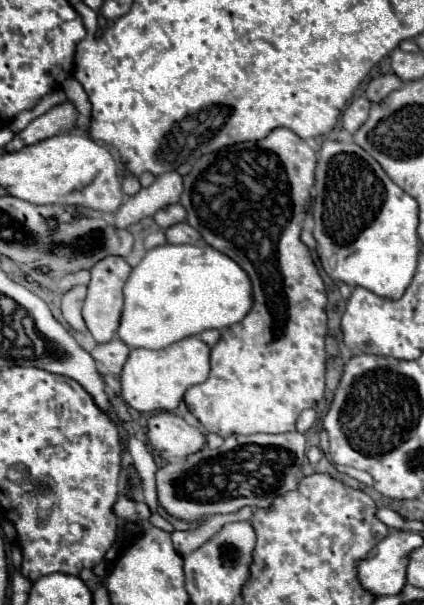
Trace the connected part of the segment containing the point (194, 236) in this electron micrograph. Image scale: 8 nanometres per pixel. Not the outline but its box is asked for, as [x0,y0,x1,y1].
[166,221,202,243]

